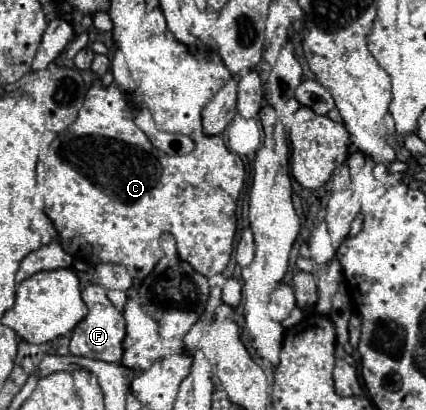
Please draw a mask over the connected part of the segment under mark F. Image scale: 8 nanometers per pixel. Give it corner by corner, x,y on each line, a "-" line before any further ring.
90,284
82,290
82,300
88,306
88,316
78,324
78,328
72,330
70,338
70,352
74,356
86,356
96,358
104,362
120,362
122,360
122,340
124,340
124,316
120,310
112,306
112,302
106,296
106,288
100,284

